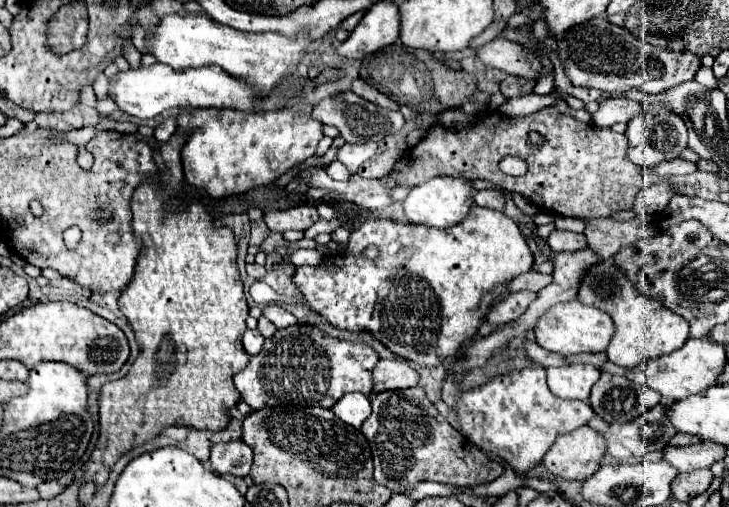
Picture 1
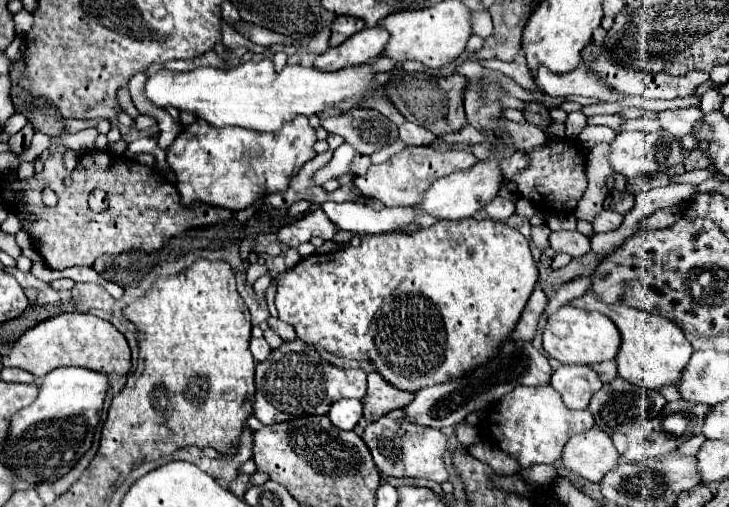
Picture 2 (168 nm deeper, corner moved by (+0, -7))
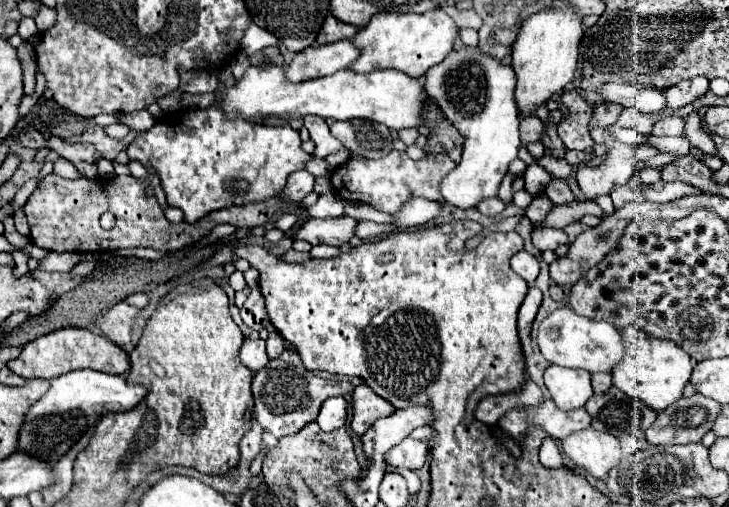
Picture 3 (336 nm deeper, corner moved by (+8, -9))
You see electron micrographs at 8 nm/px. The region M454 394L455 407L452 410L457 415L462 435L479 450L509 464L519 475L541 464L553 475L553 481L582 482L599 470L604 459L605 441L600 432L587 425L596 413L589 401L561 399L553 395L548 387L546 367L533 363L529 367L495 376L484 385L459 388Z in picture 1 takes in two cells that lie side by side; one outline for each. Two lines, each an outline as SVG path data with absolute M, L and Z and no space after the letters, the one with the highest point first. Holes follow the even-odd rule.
M534 363L529 367L495 376L493 380L487 381L484 385L459 388L454 394L455 407L452 410L457 415L462 435L479 450L509 464L519 475L541 464L543 456L549 451L559 434L574 431L587 424L596 415L589 401L561 399L553 395L548 387L546 367Z
M587 424L559 434L541 462L554 480L585 481L596 473L604 459L605 441Z

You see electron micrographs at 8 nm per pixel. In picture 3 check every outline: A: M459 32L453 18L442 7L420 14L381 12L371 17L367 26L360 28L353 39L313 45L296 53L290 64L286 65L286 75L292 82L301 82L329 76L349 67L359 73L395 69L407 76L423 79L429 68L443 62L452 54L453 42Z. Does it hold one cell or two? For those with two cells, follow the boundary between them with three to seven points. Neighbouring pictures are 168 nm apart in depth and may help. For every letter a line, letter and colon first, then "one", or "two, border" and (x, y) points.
A: two, border (352, 39), (360, 54), (349, 66)

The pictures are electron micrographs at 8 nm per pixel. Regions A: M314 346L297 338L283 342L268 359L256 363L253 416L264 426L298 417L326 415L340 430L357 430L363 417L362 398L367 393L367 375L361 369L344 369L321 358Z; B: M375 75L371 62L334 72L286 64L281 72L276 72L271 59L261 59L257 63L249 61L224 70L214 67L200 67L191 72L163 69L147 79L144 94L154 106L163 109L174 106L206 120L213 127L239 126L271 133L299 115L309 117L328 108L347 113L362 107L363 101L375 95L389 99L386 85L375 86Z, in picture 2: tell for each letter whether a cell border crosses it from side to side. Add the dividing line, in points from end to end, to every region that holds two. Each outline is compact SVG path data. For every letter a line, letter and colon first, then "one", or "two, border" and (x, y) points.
A: two, border (361, 400), (356, 398), (338, 399), (328, 409), (326, 414)
B: one

